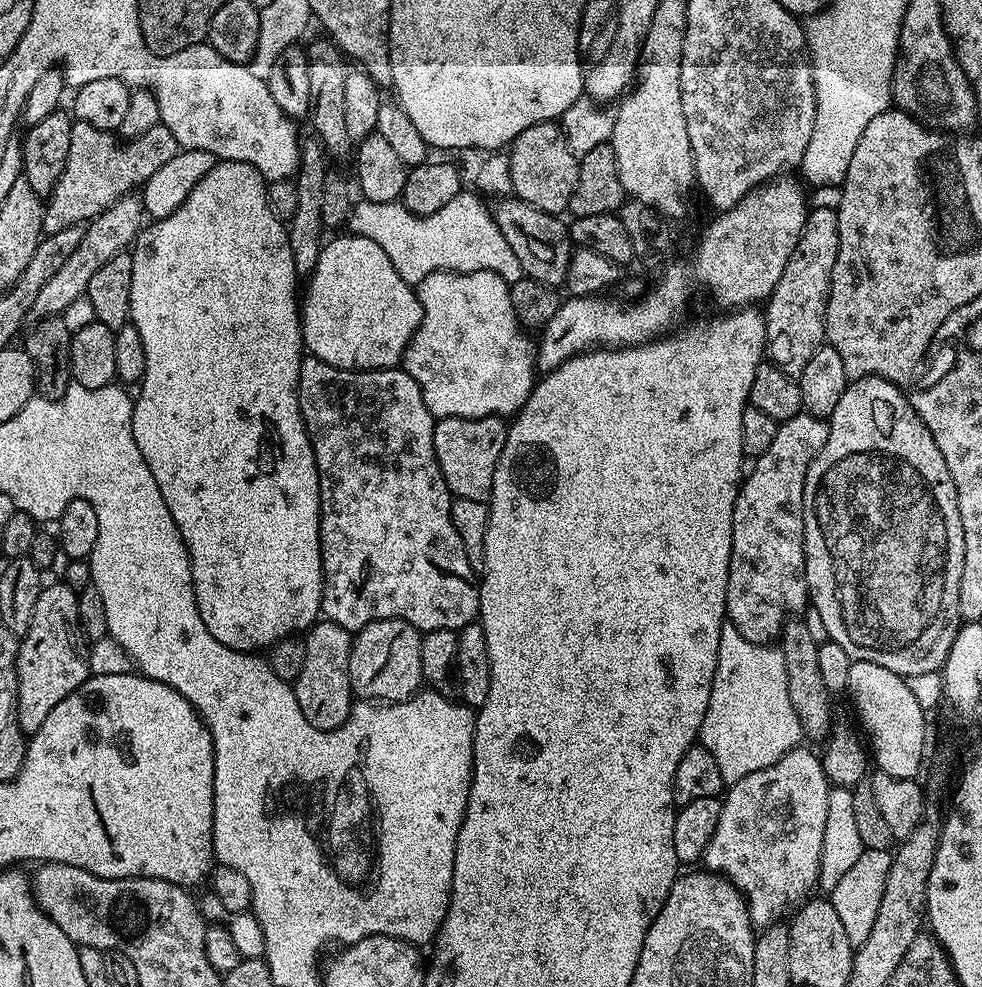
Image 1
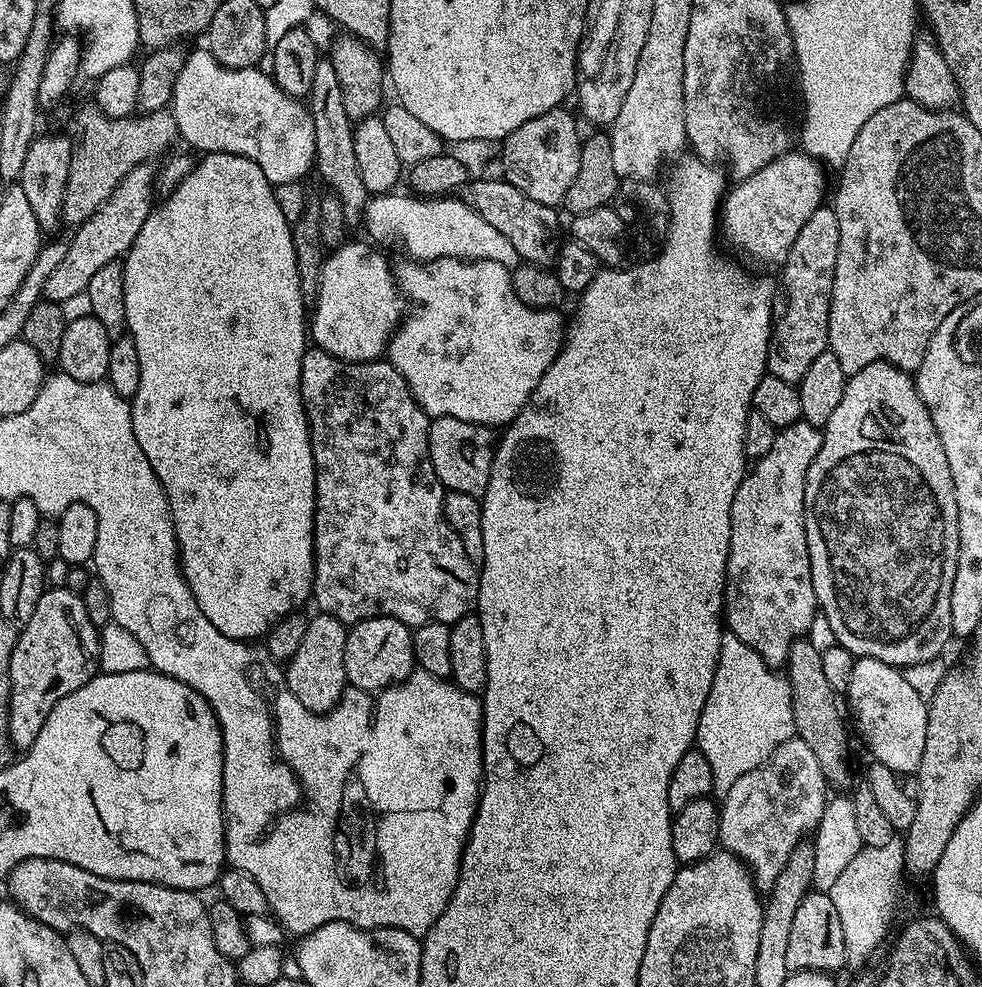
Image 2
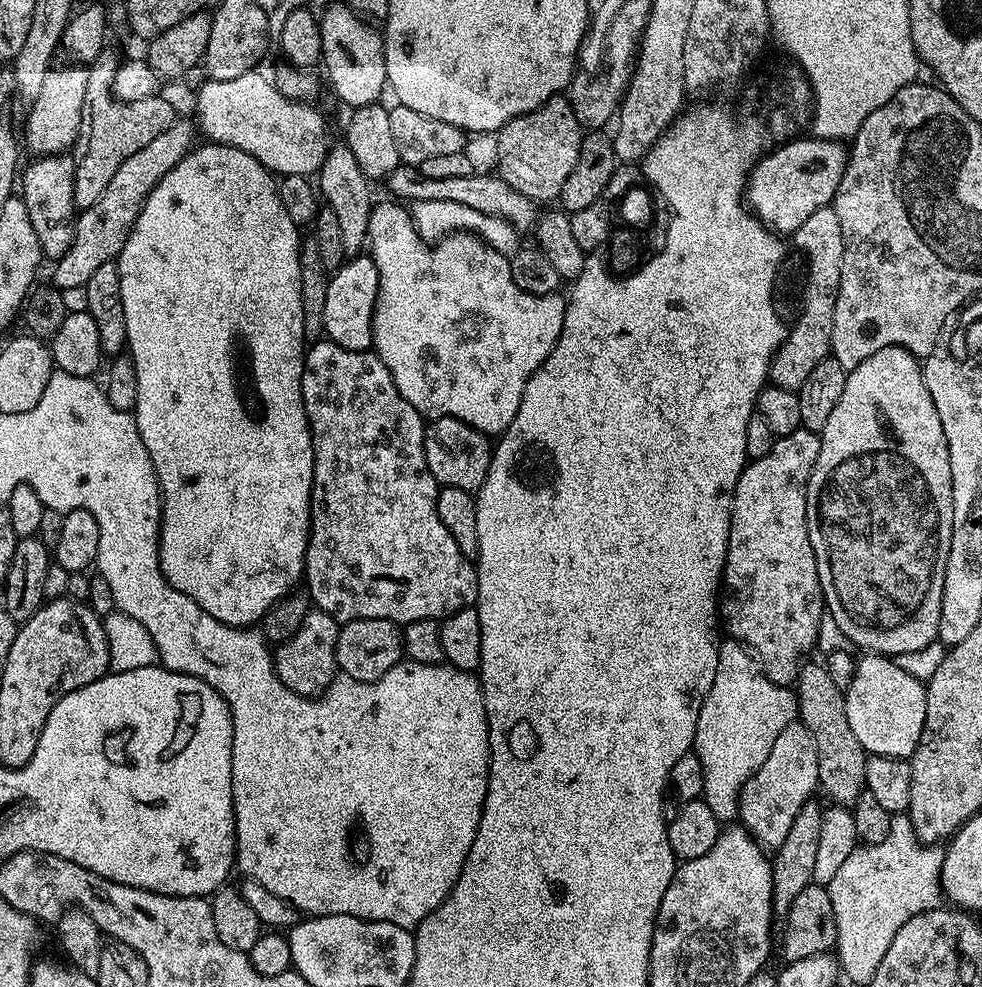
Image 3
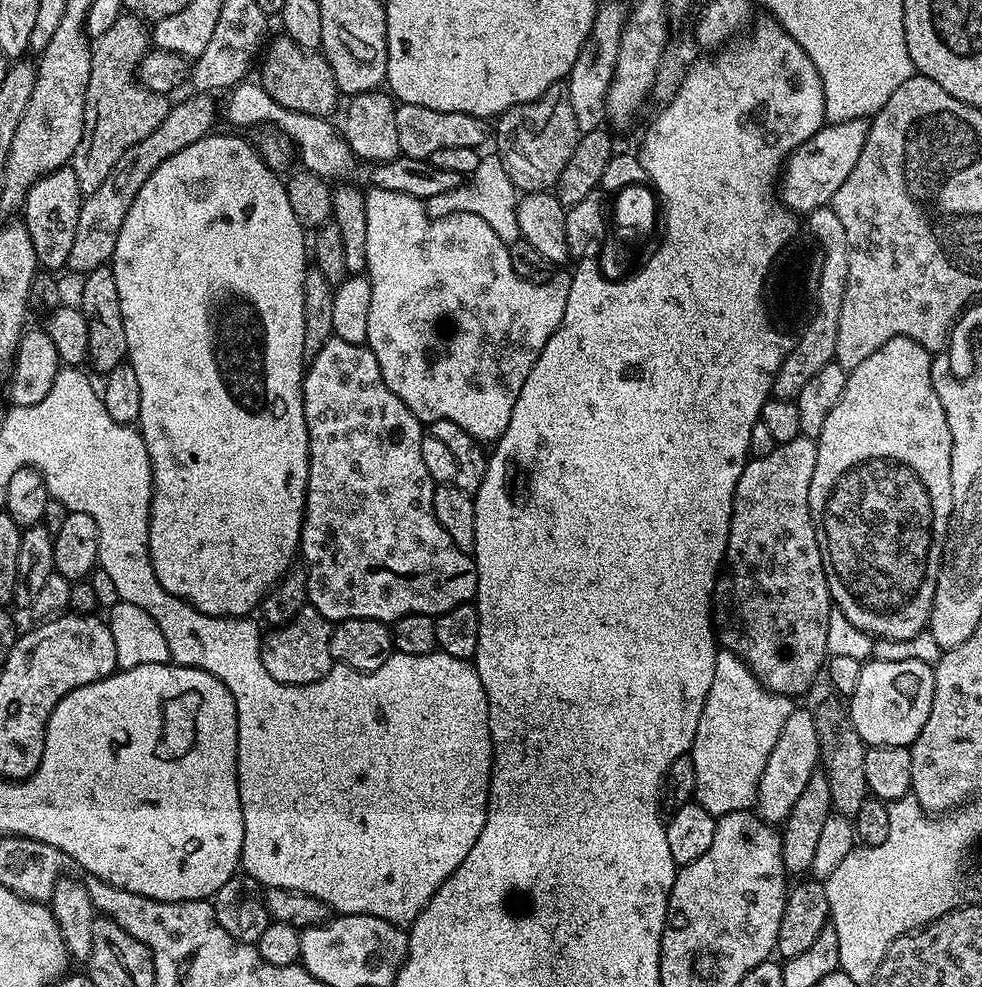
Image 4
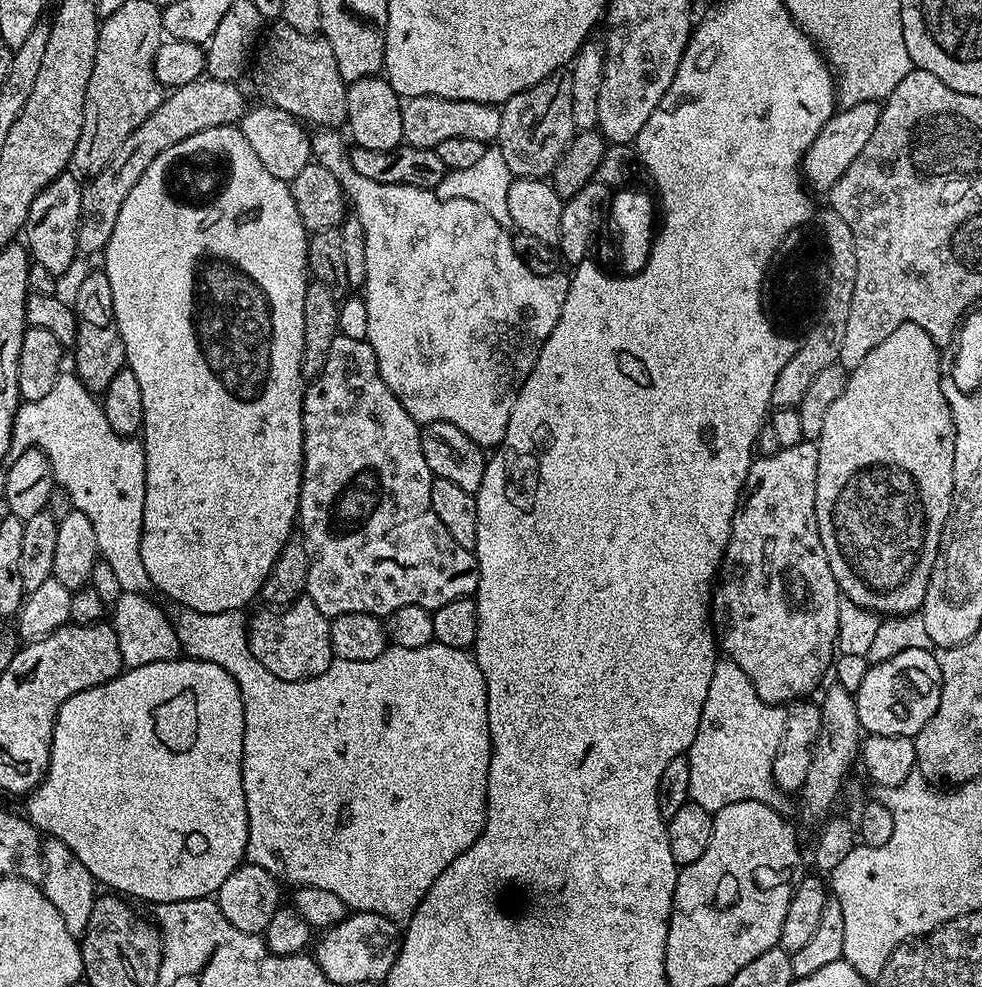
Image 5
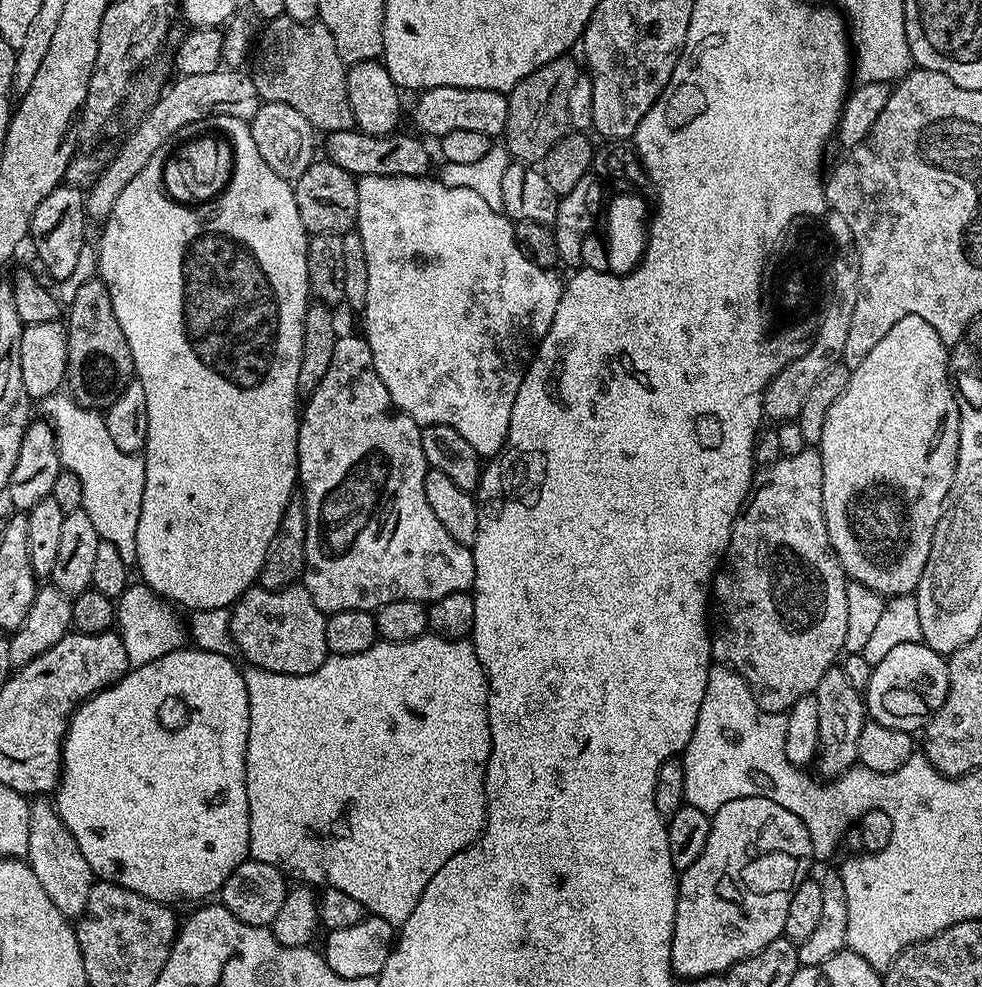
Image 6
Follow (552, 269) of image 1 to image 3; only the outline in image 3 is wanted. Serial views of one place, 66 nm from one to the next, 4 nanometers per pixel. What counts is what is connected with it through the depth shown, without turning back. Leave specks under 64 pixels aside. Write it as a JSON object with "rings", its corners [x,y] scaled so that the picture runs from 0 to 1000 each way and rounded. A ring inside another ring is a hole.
{"rings":[[[408,165],[395,177],[393,189],[400,195],[402,202],[407,205],[421,203],[437,203],[438,205],[470,205],[470,209],[479,209],[493,217],[506,219],[525,230],[526,235],[534,237],[536,233],[545,232],[548,222],[547,204],[536,201],[523,188],[519,188],[507,176],[501,178],[467,178],[466,180],[434,180],[427,169]]]}

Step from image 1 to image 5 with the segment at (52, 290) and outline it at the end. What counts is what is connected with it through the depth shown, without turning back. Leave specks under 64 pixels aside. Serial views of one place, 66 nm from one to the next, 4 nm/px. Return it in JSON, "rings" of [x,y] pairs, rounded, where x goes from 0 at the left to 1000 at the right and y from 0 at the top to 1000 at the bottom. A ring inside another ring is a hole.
{"rings":[[[205,79],[193,83],[184,89],[174,90],[168,96],[166,103],[124,144],[120,156],[112,160],[109,168],[98,178],[93,179],[92,185],[84,197],[84,217],[79,225],[78,256],[94,261],[94,258],[105,256],[112,245],[112,237],[116,237],[116,225],[120,225],[120,213],[124,213],[124,205],[128,205],[128,197],[136,193],[136,184],[149,176],[149,168],[161,160],[165,152],[177,148],[177,144],[185,144],[193,136],[202,136],[202,132],[210,132],[218,128],[234,126],[243,127],[251,114],[248,93],[243,84],[222,82],[215,79]]]}

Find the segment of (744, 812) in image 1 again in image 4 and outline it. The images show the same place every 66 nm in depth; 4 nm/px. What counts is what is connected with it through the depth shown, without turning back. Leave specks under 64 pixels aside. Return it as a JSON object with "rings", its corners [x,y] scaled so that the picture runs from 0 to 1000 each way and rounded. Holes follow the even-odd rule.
{"rings":[[[808,716],[807,720],[799,724],[792,752],[788,752],[788,760],[784,760],[780,780],[776,780],[768,816],[774,830],[781,831],[787,837],[797,836],[804,821],[809,821],[809,813],[813,813],[821,792],[825,792],[827,785],[832,782],[836,770],[835,745],[831,729],[822,716]]]}

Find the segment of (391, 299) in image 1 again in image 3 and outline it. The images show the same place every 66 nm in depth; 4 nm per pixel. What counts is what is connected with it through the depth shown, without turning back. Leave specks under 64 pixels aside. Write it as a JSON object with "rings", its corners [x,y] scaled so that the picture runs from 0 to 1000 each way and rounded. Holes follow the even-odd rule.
{"rings":[[[363,257],[347,267],[337,277],[334,286],[329,339],[352,355],[376,356],[379,353],[379,319],[383,316],[386,293],[385,270],[378,258]]]}

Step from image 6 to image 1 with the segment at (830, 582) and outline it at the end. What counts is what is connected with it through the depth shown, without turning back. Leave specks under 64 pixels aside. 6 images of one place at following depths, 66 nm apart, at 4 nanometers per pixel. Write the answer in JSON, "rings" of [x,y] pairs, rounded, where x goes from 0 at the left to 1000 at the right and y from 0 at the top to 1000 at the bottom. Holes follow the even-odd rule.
{"rings":[[[821,416],[803,426],[793,427],[784,456],[769,463],[767,479],[757,483],[754,498],[749,502],[737,619],[740,631],[748,634],[756,646],[769,652],[786,652],[793,645],[798,629],[808,622],[818,621],[824,615],[819,560],[819,489],[842,443],[843,426],[826,421]]]}

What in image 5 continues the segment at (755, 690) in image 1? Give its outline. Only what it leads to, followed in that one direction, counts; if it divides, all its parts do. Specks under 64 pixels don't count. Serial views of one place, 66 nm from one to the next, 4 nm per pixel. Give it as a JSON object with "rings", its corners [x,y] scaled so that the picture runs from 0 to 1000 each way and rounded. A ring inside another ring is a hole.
{"rings":[[[740,667],[730,668],[727,675],[727,687],[723,687],[723,700],[719,703],[719,715],[715,715],[715,727],[711,732],[711,744],[700,760],[703,776],[704,814],[715,817],[715,821],[728,824],[743,813],[771,811],[777,815],[794,817],[800,810],[799,803],[791,798],[786,789],[786,773],[794,760],[794,749],[798,743],[798,721],[793,713],[781,713],[772,707],[764,687],[747,670]]]}

